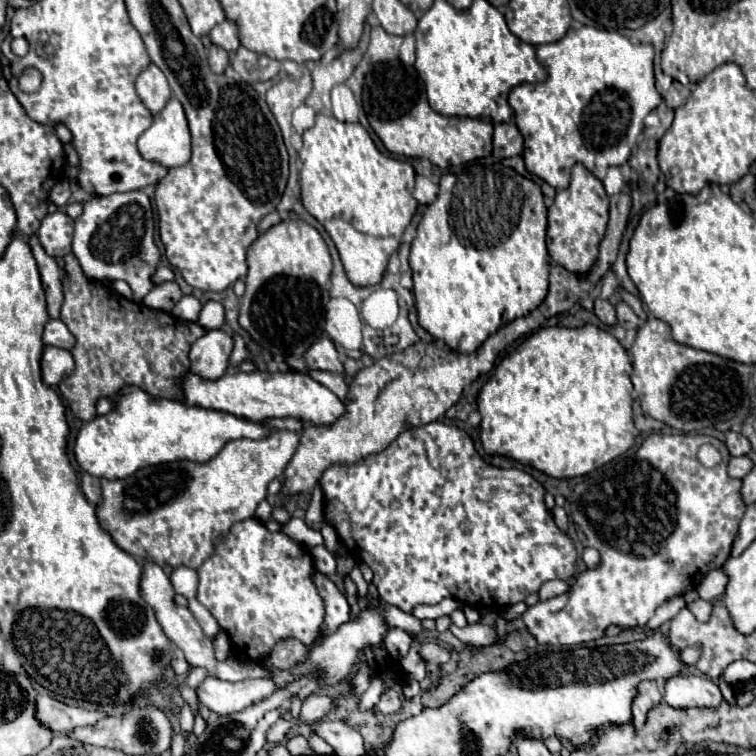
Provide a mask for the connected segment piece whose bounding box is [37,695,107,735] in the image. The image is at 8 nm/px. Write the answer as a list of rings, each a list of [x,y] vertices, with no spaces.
[[[49,695],[37,697],[37,719],[47,725],[55,735],[67,733],[75,727],[83,725],[95,725],[97,721],[105,719],[107,715],[103,711],[89,711],[83,707],[71,707],[65,705]]]

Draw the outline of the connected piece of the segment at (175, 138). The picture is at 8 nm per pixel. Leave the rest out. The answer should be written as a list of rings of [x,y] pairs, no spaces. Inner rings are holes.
[[[173,97],[153,125],[139,137],[139,153],[143,159],[159,163],[167,169],[185,165],[191,159],[191,135],[181,103]]]

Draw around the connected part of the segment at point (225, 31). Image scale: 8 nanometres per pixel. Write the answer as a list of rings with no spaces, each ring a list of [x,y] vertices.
[[[225,19],[223,23],[219,23],[211,33],[209,33],[211,41],[219,47],[223,47],[225,51],[235,51],[241,43],[239,43],[239,29],[233,21]]]

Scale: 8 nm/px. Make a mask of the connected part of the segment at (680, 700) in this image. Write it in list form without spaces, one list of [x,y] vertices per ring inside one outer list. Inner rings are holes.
[[[679,675],[665,681],[663,701],[675,709],[687,709],[687,707],[715,709],[723,701],[723,695],[719,687],[707,677]]]

